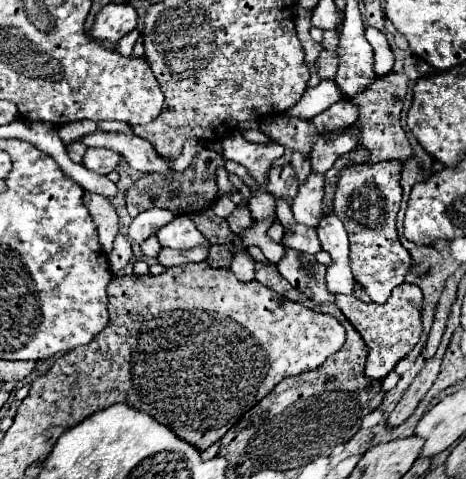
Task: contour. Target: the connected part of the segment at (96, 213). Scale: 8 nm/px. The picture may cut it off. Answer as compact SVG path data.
M86 193L84 203L92 215L92 219L98 223L98 233L100 233L100 245L106 253L112 251L114 237L118 235L118 213L116 207L108 197Z

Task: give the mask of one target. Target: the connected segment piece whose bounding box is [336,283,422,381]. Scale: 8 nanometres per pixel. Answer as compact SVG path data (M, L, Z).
M412 283L398 285L392 291L388 303L384 303L384 305L362 303L354 295L336 295L336 307L344 313L344 317L362 335L362 339L368 347L364 375L374 381L384 379L398 365L398 361L404 359L414 349L414 345L418 343L418 339L422 335L422 321L420 321L422 291L418 289L418 285L412 285Z

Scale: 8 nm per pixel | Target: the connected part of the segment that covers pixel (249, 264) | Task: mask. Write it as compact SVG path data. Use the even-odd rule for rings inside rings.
M240 251L238 255L234 255L232 265L230 265L232 273L240 279L240 281L252 281L254 279L254 261L248 253Z

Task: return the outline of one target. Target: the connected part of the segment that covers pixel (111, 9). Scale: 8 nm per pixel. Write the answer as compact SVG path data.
M104 5L96 19L94 25L90 27L90 37L94 41L110 41L118 43L124 35L136 29L136 11L130 5Z

